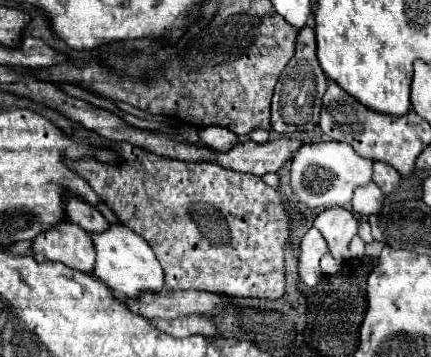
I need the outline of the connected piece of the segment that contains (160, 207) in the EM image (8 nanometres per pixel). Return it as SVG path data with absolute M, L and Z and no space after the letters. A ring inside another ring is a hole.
M125 142L111 144L109 148L115 148L125 162L109 166L93 158L83 158L75 162L67 160L67 164L91 184L103 202L117 214L121 224L147 240L163 266L165 286L169 290L191 288L269 300L277 300L285 294L285 246L291 236L293 218L275 188L267 186L259 176L225 170L219 164L193 164L163 158Z

